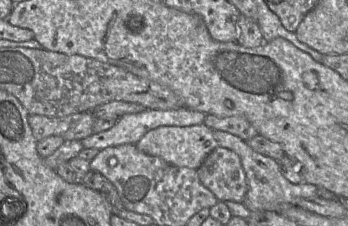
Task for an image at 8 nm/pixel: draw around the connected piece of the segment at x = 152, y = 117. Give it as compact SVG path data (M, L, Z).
M187 108L149 110L125 114L115 125L100 133L92 134L80 142L83 148L102 150L123 144L136 144L148 131L160 126L187 127L202 124L206 114Z

